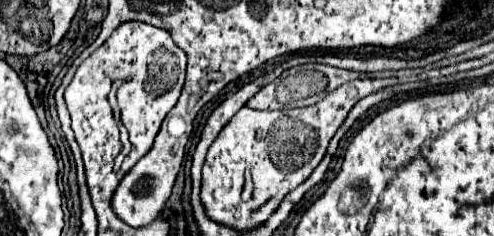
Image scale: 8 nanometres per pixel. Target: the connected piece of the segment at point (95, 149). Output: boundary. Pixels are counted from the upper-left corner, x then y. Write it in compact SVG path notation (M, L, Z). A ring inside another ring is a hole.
M124 22L112 36L94 50L76 70L72 82L68 84L64 98L72 116L72 128L76 142L82 150L84 166L96 162L96 202L112 212L112 190L120 184L121 179L132 166L150 150L162 120L178 102L186 74L186 54L174 44L172 36L162 28L152 28L144 22ZM114 80L122 80L117 100L121 108L121 121L129 130L132 151L125 158L119 171L114 172L114 158L120 154L122 145L120 131L113 110L108 104L108 92Z

